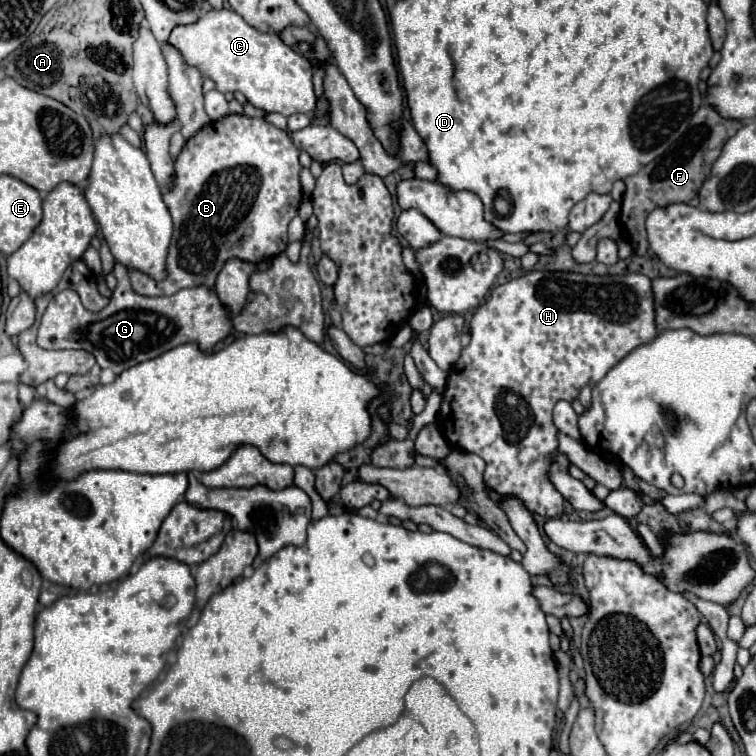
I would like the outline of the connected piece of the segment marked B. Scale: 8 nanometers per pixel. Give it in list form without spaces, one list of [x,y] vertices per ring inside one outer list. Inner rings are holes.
[[[229,114],[223,120],[203,126],[193,138],[187,140],[183,152],[175,158],[175,184],[169,192],[163,192],[163,200],[175,224],[173,242],[167,256],[167,278],[163,282],[155,282],[139,270],[129,270],[133,290],[145,296],[169,296],[183,288],[213,288],[217,274],[229,258],[257,264],[285,252],[287,226],[297,216],[303,198],[299,174],[299,148],[293,144],[287,130],[273,126],[265,118]]]

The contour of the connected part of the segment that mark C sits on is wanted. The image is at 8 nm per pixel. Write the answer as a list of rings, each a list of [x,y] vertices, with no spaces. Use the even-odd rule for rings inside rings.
[[[209,10],[205,12],[195,24],[189,26],[177,26],[171,32],[169,42],[183,54],[185,62],[199,68],[203,76],[209,76],[215,80],[219,92],[243,92],[245,98],[265,110],[265,112],[279,112],[283,116],[291,116],[295,112],[307,114],[313,112],[317,106],[317,96],[313,90],[313,64],[307,56],[299,54],[291,46],[283,44],[279,34],[265,34],[255,28],[251,28],[237,12],[233,10]]]

